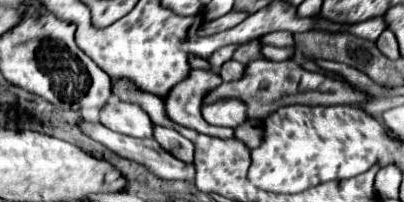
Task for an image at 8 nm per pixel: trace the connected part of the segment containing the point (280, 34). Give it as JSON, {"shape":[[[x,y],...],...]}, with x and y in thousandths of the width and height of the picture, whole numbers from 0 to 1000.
{"shape":[[[683,153],[683,163],[663,163],[649,183],[649,223],[678,223],[678,233],[718,233],[728,223],[723,163],[713,153]]]}

